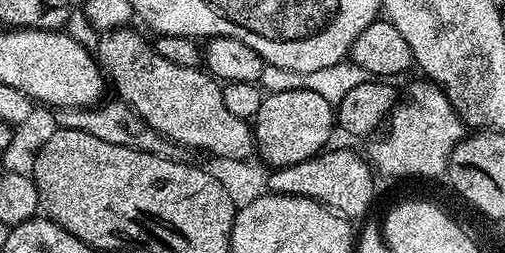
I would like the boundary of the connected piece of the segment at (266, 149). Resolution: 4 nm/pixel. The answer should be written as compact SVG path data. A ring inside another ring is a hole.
M293 90L266 94L260 112L252 120L252 129L257 157L262 157L267 167L300 164L331 145L330 137L336 134L336 110L331 99L320 96L320 92Z

